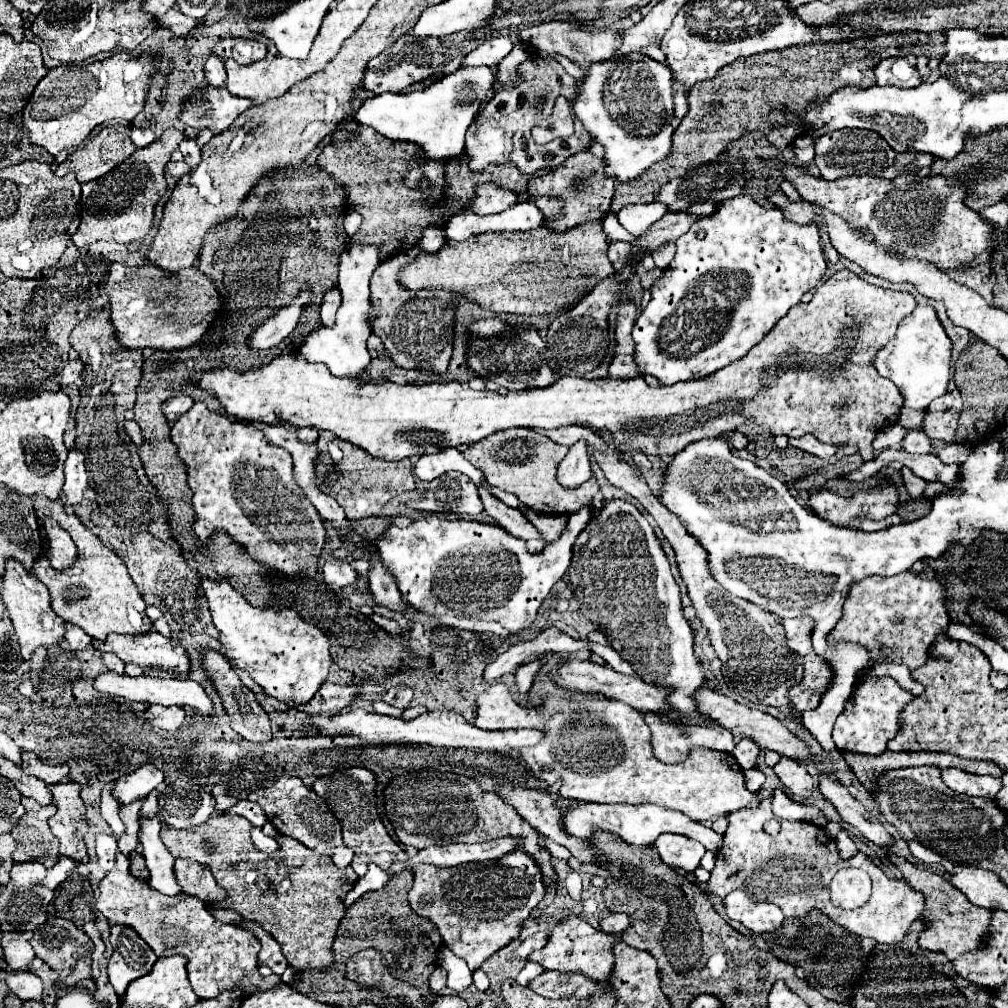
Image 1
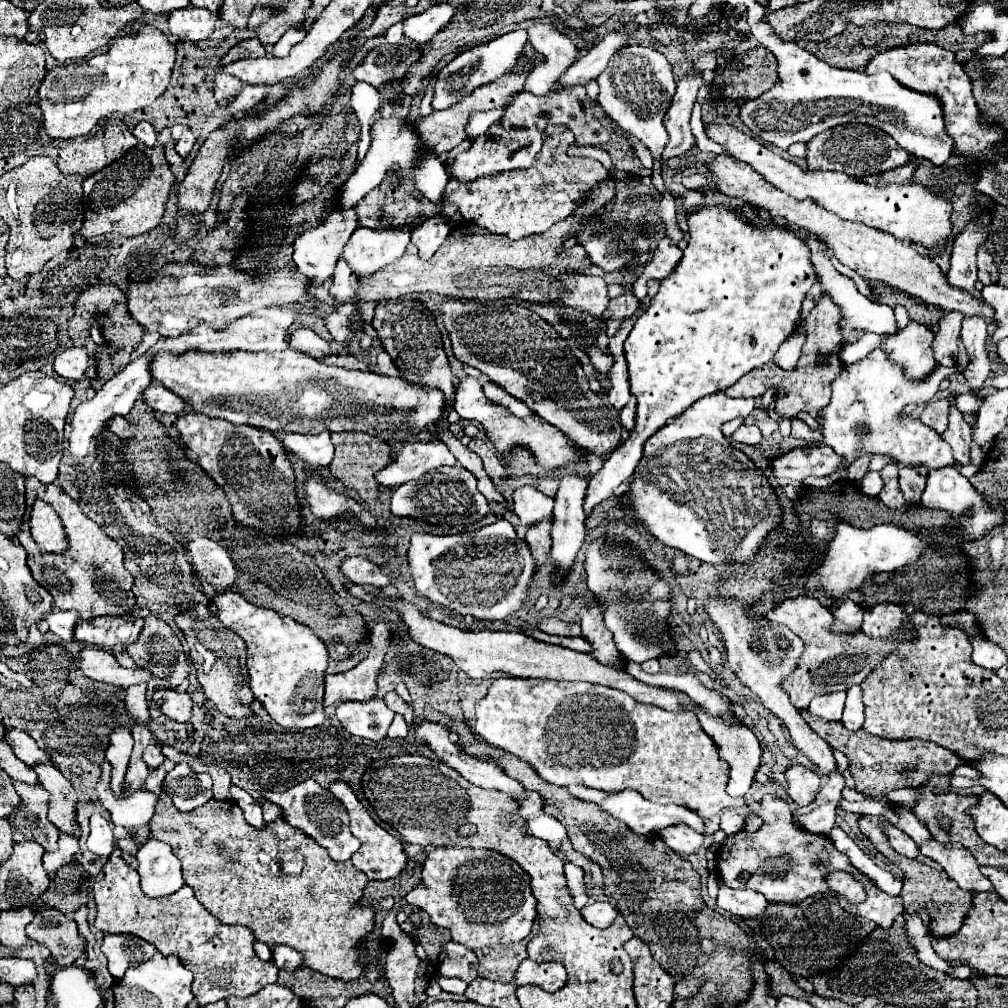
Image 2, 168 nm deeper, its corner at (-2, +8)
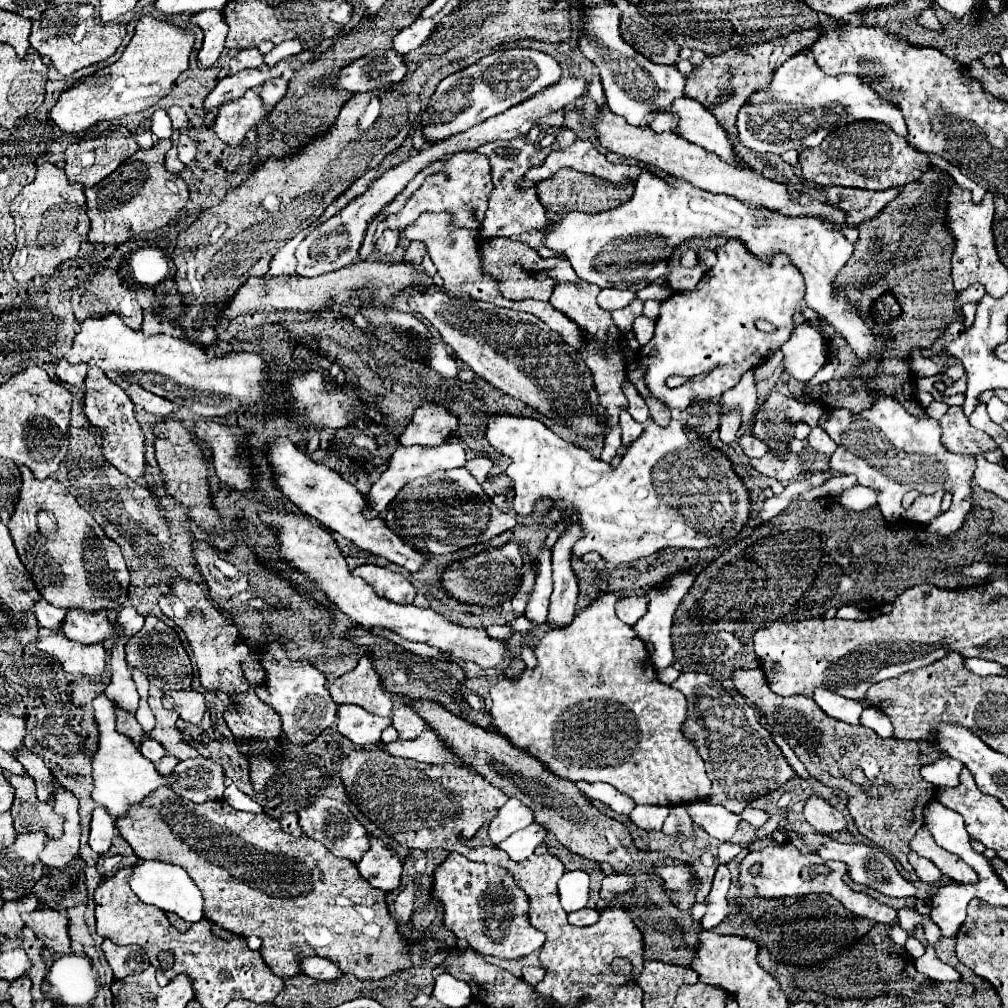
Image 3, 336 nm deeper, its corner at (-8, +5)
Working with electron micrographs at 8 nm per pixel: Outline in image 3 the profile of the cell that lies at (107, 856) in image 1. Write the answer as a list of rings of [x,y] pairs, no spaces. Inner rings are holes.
[[[95,808],[93,818],[91,818],[91,834],[89,834],[89,846],[93,852],[101,854],[111,848],[111,840],[117,836],[117,826],[113,822],[113,816],[105,812],[105,808]]]

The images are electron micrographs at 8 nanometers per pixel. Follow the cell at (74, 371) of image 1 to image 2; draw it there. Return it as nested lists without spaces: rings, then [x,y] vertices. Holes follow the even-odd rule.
[[[73,347],[73,349],[59,353],[53,361],[53,369],[63,379],[79,381],[87,369],[87,349],[85,347],[79,347],[79,349]]]

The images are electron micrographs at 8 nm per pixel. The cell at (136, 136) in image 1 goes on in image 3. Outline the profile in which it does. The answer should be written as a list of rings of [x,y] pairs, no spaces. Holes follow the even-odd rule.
[[[149,120],[143,122],[143,124],[137,128],[135,140],[137,140],[137,144],[139,144],[141,148],[153,148],[153,146],[157,144],[157,138],[155,138],[155,134],[151,132],[151,122],[149,122]]]

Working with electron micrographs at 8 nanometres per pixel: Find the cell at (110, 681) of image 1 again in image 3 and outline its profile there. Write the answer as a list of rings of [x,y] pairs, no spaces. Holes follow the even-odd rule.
[[[43,632],[37,638],[37,648],[57,658],[65,672],[71,674],[85,674],[85,676],[101,676],[107,672],[107,654],[101,644],[79,644],[61,632]]]

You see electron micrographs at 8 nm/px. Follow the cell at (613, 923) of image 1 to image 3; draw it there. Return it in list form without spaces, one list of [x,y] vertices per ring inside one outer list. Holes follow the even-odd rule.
[[[583,908],[569,914],[569,922],[575,926],[591,926],[591,924],[597,924],[599,918],[601,918],[601,912],[595,908]]]

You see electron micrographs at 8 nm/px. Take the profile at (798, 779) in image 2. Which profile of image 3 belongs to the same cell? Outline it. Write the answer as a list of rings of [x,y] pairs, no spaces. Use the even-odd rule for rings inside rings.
[[[811,794],[803,808],[805,820],[821,834],[833,834],[845,830],[845,818],[841,812],[837,812],[823,796]]]

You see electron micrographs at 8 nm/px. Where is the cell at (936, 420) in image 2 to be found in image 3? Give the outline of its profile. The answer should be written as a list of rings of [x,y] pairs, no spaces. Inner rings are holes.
[[[949,406],[945,416],[939,420],[939,424],[941,424],[941,442],[949,452],[981,454],[997,446],[989,434],[969,424],[961,406]]]

